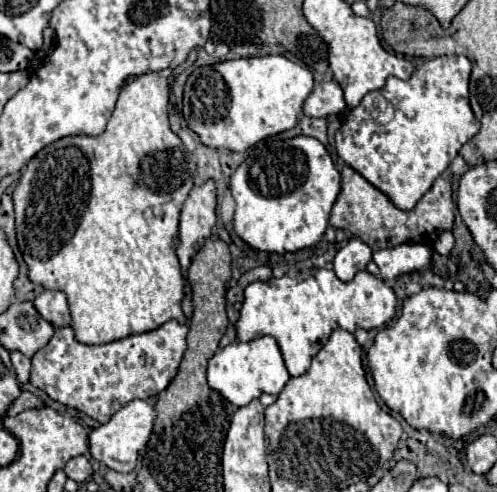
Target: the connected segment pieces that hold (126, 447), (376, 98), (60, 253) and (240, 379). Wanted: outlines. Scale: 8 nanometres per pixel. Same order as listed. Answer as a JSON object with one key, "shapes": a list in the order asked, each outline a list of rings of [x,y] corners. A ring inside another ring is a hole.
{"shapes":[[[[134,399],[128,405],[124,405],[108,423],[96,427],[90,437],[88,437],[88,445],[90,445],[90,453],[96,461],[104,463],[106,467],[120,471],[120,473],[130,473],[136,467],[136,459],[140,449],[148,443],[148,437],[152,433],[152,425],[156,419],[156,411],[148,401],[140,401]]],[[[442,55],[428,59],[408,81],[388,77],[382,89],[368,93],[358,107],[350,109],[344,125],[338,129],[336,149],[340,159],[382,191],[398,209],[412,209],[432,187],[434,179],[458,155],[460,147],[480,129],[480,123],[468,103],[470,71],[472,63],[464,55]]],[[[170,69],[152,71],[152,73],[144,73],[144,75],[132,79],[130,83],[126,83],[118,95],[116,109],[114,109],[114,113],[106,125],[106,131],[102,135],[64,137],[64,139],[58,139],[52,145],[44,147],[40,153],[36,153],[28,161],[26,169],[22,169],[20,181],[14,189],[16,239],[18,239],[18,249],[26,261],[26,267],[28,267],[28,277],[32,283],[42,285],[44,289],[66,293],[70,315],[72,315],[72,329],[76,333],[76,339],[86,345],[104,345],[104,343],[112,343],[112,341],[124,339],[134,333],[152,331],[170,319],[176,319],[180,323],[186,321],[182,307],[180,307],[180,303],[184,299],[184,277],[180,271],[180,263],[176,259],[176,243],[178,243],[180,209],[182,209],[194,183],[192,183],[192,171],[188,167],[188,163],[190,163],[188,153],[186,153],[182,141],[178,139],[178,135],[172,133],[170,123],[168,123],[166,105],[168,105],[168,93],[170,93],[170,89],[168,89],[168,75],[170,73],[172,73]]],[[[258,337],[254,341],[230,343],[228,347],[216,351],[216,355],[208,361],[208,385],[218,391],[224,399],[228,399],[234,407],[244,407],[252,399],[262,393],[278,395],[286,381],[290,379],[278,343],[272,337]]]]}

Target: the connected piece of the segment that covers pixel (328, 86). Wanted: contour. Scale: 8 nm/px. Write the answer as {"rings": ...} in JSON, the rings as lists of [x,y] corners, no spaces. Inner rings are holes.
{"rings":[[[334,81],[316,83],[308,99],[304,101],[306,117],[328,117],[332,113],[342,113],[346,109],[342,89]]]}

